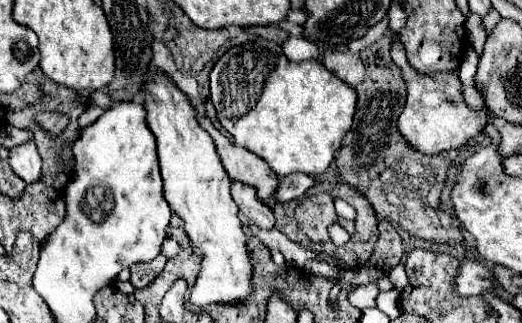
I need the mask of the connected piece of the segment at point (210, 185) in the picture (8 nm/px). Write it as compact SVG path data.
M165 73L147 75L145 81L145 121L157 139L157 155L161 163L163 195L169 207L185 221L185 233L193 243L193 251L203 255L197 283L191 291L191 305L205 307L209 303L237 303L253 293L247 237L239 221L239 209L231 199L231 179L223 171L213 139L199 125L195 109L187 95Z

